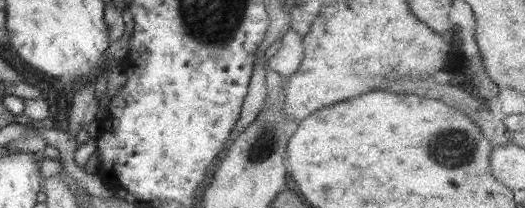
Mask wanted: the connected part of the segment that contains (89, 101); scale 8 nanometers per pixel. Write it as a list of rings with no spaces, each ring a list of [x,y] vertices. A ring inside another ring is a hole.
[[[89,78],[86,80],[86,83],[80,90],[77,90],[74,93],[74,96],[72,98],[72,106],[70,107],[69,117],[68,117],[68,133],[71,137],[75,138],[75,135],[77,133],[78,127],[87,127],[88,123],[91,123],[95,118],[95,113],[98,111],[97,107],[97,101],[93,97],[93,89],[94,86],[91,86],[89,84],[91,82],[91,79]]]

